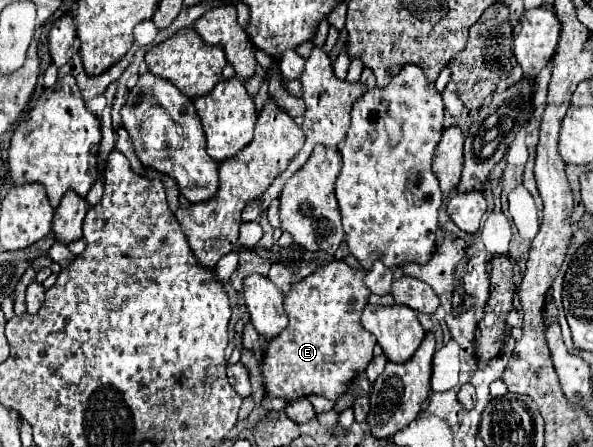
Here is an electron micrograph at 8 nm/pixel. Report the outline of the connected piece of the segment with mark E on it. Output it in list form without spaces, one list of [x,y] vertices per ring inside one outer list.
[[[344,260],[322,264],[316,272],[296,282],[284,296],[288,326],[268,342],[260,372],[268,398],[296,400],[318,394],[336,400],[354,376],[372,360],[376,338],[362,326],[360,316],[372,294],[364,286],[364,270],[350,268]]]

